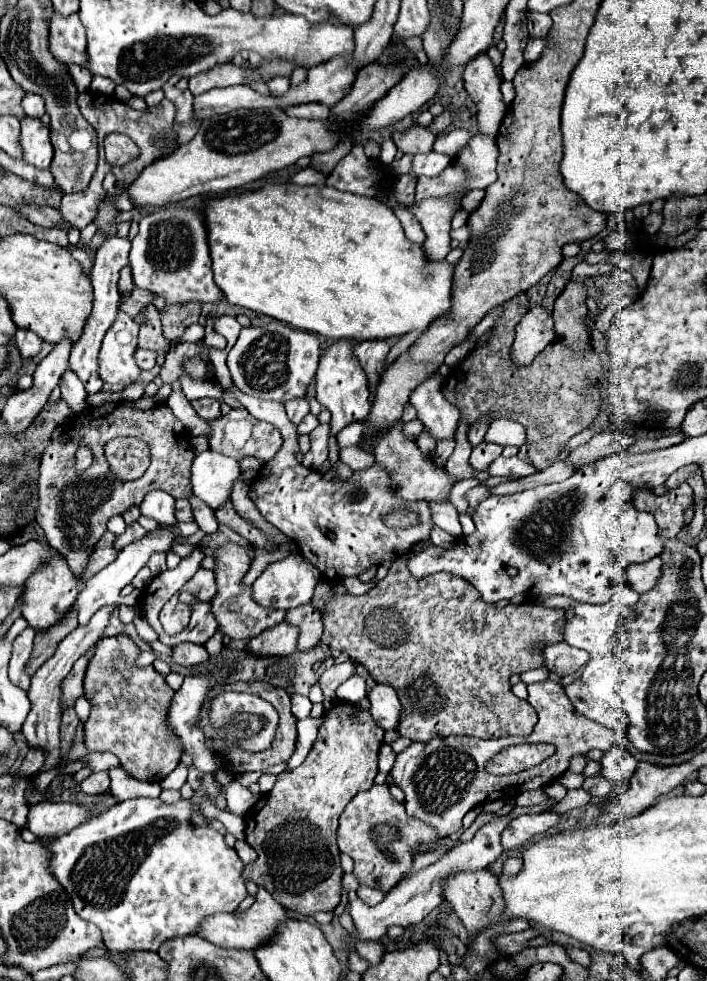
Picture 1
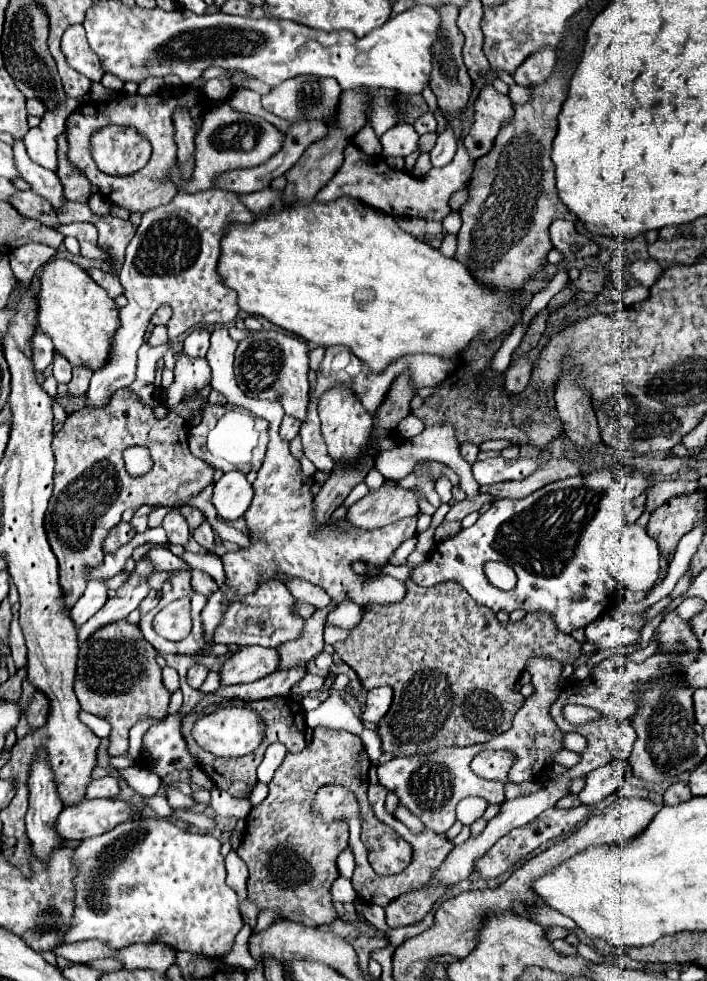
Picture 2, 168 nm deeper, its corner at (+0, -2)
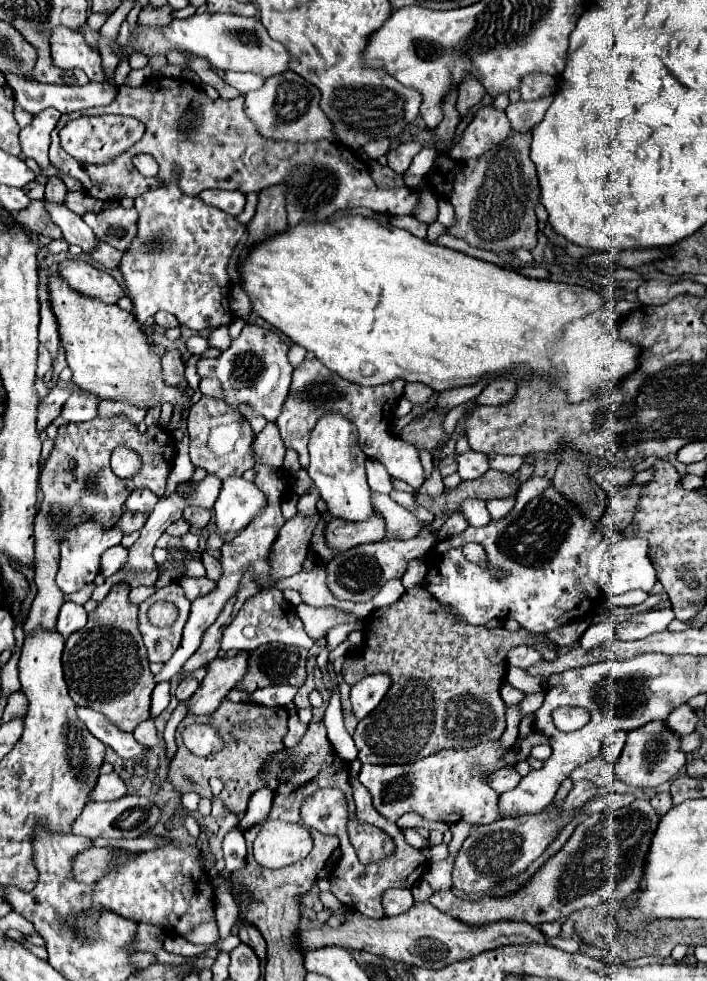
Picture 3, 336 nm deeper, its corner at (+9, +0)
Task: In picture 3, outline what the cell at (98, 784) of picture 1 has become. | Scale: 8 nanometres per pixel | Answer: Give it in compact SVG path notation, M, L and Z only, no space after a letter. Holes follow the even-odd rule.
M116 772L100 774L96 786L90 792L92 800L116 800L126 794L126 784L120 780Z

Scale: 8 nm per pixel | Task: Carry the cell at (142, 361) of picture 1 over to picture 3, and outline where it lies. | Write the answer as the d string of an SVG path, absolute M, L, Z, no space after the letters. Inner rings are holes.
M190 336L188 340L186 340L186 350L192 354L192 356L200 356L204 350L208 348L208 342L204 342L204 338L202 336Z

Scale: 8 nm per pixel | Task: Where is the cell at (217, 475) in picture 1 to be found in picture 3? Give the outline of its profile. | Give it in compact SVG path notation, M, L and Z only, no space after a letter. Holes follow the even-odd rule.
M230 476L222 480L220 494L214 504L214 516L218 530L224 532L240 532L248 526L250 518L254 518L264 506L264 494L254 486L238 476Z

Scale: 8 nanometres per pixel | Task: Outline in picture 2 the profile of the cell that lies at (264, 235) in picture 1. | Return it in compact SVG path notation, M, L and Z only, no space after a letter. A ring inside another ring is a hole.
M347 196L331 204L299 202L279 212L259 214L249 226L235 224L221 240L221 250L221 276L239 294L239 308L243 312L259 314L317 346L349 346L373 374L381 374L393 360L405 354L459 358L475 338L483 342L505 338L523 322L527 308L513 304L517 292L487 288L455 258L447 258L441 250L401 230L381 210Z

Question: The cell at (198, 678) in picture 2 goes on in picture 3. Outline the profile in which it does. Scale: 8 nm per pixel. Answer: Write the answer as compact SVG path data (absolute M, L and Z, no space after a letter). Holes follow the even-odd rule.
M188 674L186 678L180 680L180 684L178 684L178 688L176 688L176 698L178 698L180 702L182 702L182 700L188 700L188 698L196 692L198 686L200 686L198 680L196 680L192 674Z

